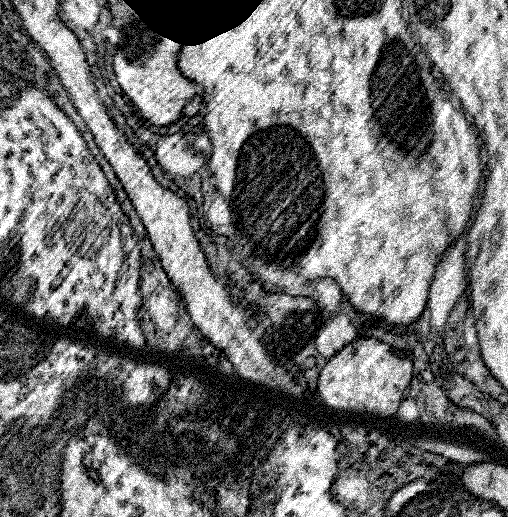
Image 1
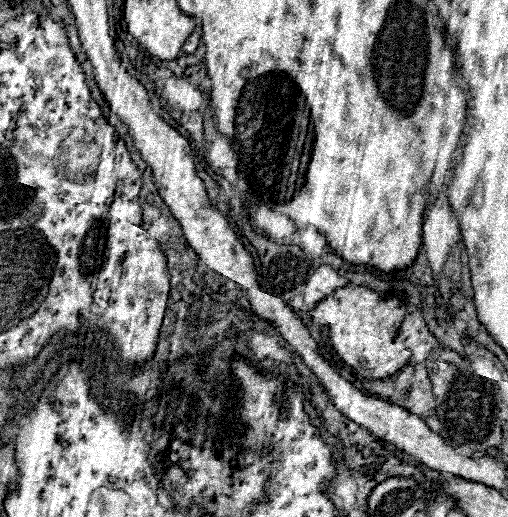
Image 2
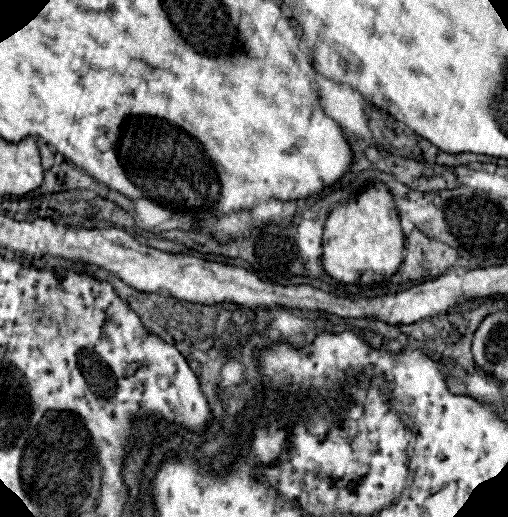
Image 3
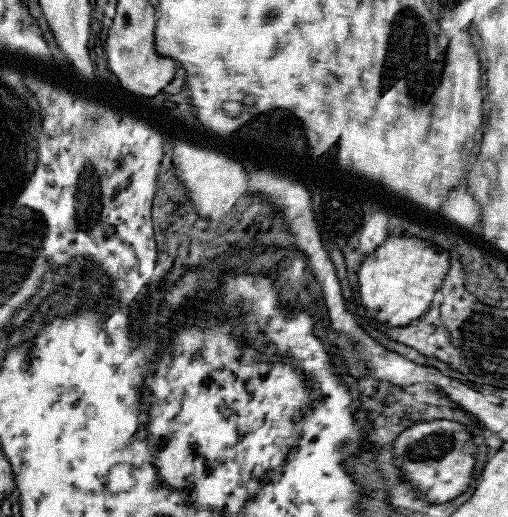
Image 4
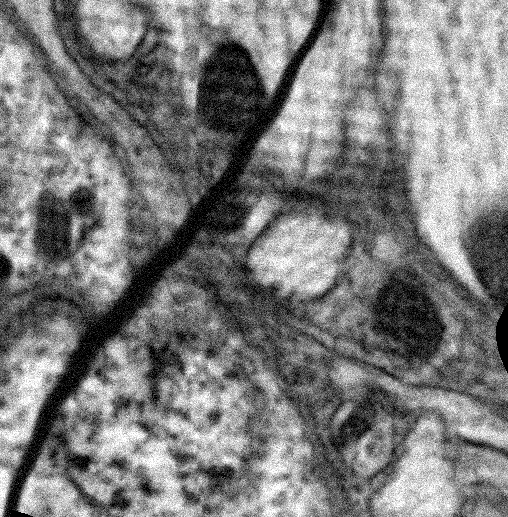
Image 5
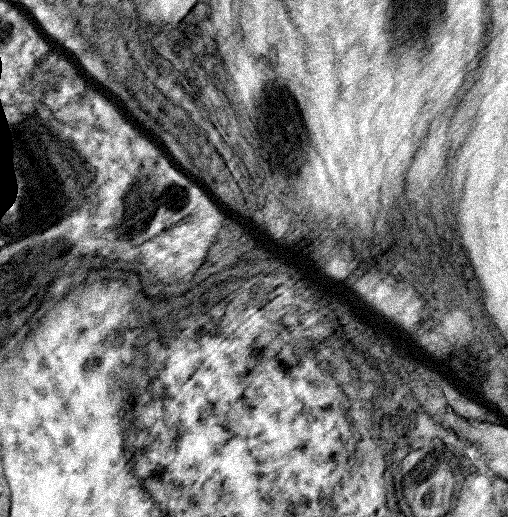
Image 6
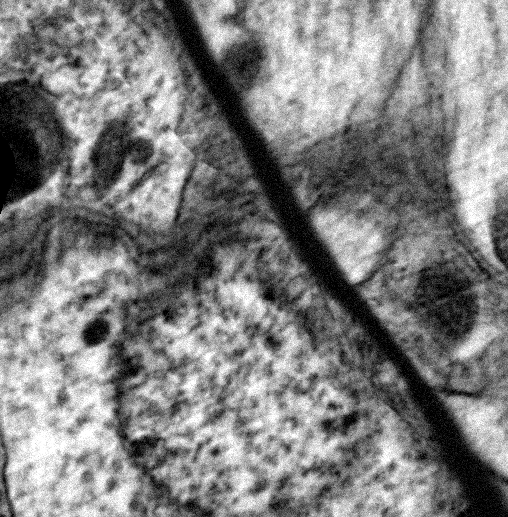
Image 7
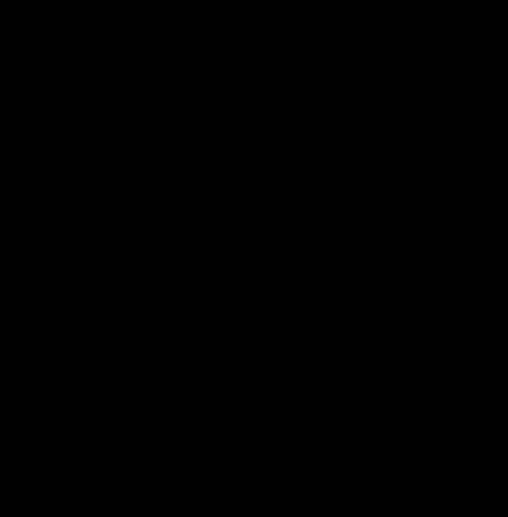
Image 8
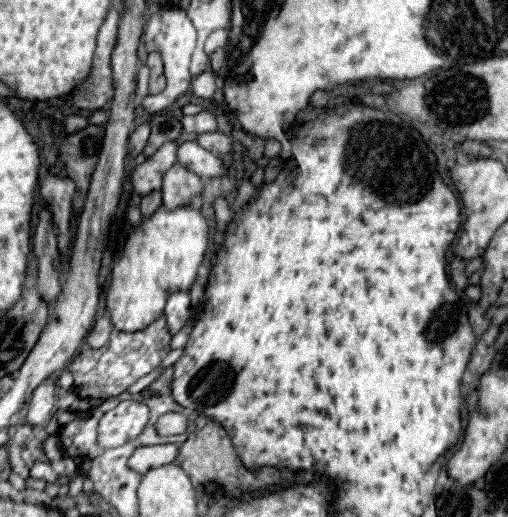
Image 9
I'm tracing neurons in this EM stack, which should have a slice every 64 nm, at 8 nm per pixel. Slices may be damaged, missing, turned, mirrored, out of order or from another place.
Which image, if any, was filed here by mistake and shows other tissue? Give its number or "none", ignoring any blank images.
9

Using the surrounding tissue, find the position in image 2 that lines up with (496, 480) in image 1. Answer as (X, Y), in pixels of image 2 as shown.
(458, 489)

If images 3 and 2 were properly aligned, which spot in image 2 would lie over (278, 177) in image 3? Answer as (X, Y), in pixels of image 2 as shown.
(344, 217)

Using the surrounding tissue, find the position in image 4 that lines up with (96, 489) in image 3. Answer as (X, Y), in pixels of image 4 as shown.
(7, 300)

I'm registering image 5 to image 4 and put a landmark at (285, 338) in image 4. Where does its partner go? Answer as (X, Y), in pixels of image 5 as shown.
(186, 323)

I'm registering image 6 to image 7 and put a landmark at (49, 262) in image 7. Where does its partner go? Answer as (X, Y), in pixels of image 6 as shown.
(52, 296)

